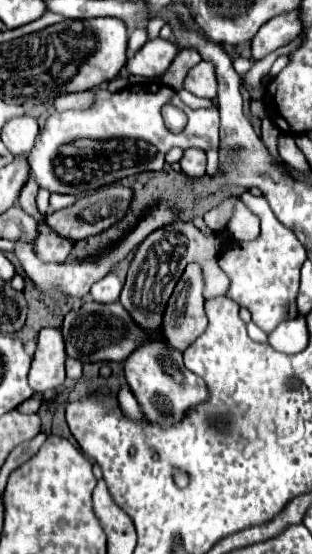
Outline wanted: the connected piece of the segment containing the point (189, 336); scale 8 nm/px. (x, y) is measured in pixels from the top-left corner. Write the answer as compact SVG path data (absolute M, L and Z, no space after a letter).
M190 263L168 301L162 323L162 333L178 351L184 351L206 329L208 319L204 313L202 291L202 267L198 263Z

